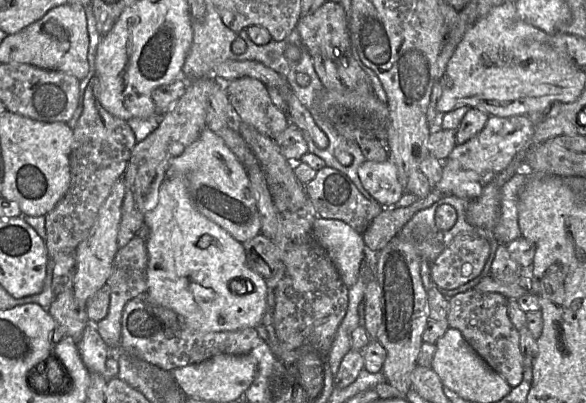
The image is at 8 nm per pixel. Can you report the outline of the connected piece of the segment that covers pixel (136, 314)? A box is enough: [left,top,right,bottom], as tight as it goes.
[121,293,259,371]

